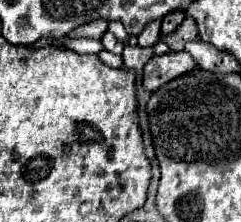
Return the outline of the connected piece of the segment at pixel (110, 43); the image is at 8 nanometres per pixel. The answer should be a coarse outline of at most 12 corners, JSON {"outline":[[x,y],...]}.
{"outline":[[110,31],[104,33],[102,45],[106,51],[120,55],[124,45]]}

